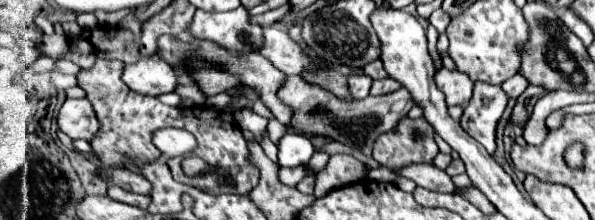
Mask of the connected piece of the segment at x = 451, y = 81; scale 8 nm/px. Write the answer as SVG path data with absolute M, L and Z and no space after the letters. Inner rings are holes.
M439 69L435 75L435 83L445 95L445 103L451 105L465 105L471 95L473 95L473 81L459 71L449 71L449 69Z

